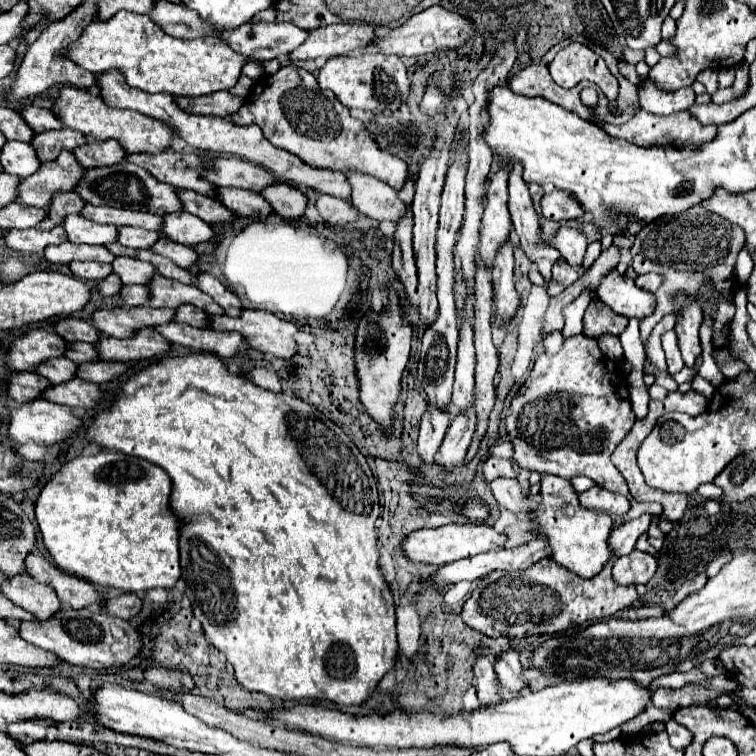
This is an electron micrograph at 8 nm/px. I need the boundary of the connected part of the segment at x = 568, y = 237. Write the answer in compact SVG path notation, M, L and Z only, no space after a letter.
M561 226L555 232L555 236L549 240L549 246L553 246L555 250L559 250L561 256L571 266L581 266L583 256L585 256L585 248L587 248L587 240L585 240L585 236L577 228Z

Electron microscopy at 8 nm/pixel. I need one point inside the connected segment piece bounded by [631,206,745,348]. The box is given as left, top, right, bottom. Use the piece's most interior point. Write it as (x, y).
(685, 250)

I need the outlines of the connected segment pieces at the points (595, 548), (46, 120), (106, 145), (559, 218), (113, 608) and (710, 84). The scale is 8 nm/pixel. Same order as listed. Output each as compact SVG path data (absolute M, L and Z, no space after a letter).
M543 476L541 478L541 502L533 510L535 528L547 536L549 546L553 550L553 560L581 578L593 578L603 570L607 562L613 560L613 550L609 548L609 534L613 530L613 520L605 512L587 510L579 504L579 494L575 492L571 480L557 478L557 476Z
M25 106L21 116L25 118L25 122L39 134L39 132L47 132L47 130L59 130L63 128L63 122L53 114L53 110L49 108L39 108L39 106Z
M115 140L87 142L85 146L73 150L73 154L77 156L77 160L79 160L79 164L83 168L99 168L99 166L121 164L125 160L125 156L127 156L127 152Z
M551 190L551 192L543 194L541 212L545 218L555 220L555 222L567 222L567 220L579 218L585 214L581 204L561 190Z
M121 594L113 600L107 602L105 610L117 618L123 618L123 620L129 620L133 616L137 616L143 608L143 600L137 596L137 594Z
M703 70L697 80L707 88L709 94L713 94L717 90L717 70Z

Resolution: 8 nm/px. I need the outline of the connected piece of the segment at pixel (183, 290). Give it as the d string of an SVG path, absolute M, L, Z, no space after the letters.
M157 274L149 284L149 288L151 288L151 300L149 300L151 308L165 308L165 306L179 308L183 304L191 304L205 310L207 314L225 314L221 306L217 306L217 302L213 302L213 298L209 298L205 292L197 290L197 286L187 286L179 280L171 280Z

